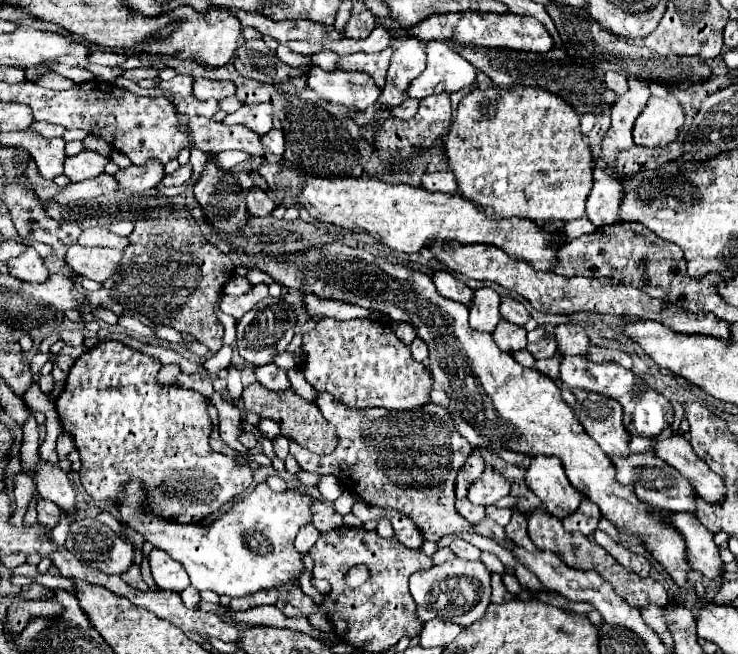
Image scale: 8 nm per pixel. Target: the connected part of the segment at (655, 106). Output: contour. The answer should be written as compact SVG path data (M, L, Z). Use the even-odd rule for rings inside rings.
M652 95L642 115L638 115L636 119L634 143L644 147L666 147L678 137L680 129L684 127L684 121L684 109L674 95Z

